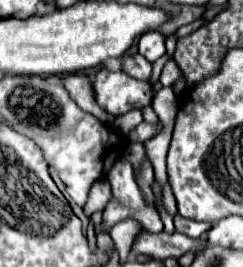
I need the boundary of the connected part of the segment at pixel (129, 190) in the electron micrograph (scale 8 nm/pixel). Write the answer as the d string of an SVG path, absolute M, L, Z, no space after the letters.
M120 158L108 172L108 182L112 184L112 200L104 208L104 226L112 228L116 222L134 218L148 230L162 230L162 220L156 208L144 198L142 190L134 180L134 169L126 158Z

